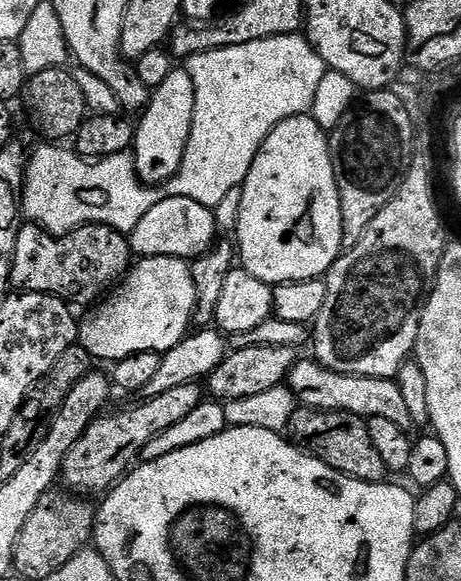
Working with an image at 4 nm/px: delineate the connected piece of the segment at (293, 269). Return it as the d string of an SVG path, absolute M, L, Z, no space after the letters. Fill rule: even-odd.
M300 115L285 119L265 139L265 143L257 151L253 159L253 167L249 167L249 175L243 180L241 186L241 211L239 212L239 227L237 230L237 257L242 268L252 273L257 279L261 279L269 286L283 285L287 281L313 281L322 278L331 270L332 263L344 252L343 247L343 220L341 219L341 199L337 179L333 175L333 159L329 151L329 133L317 124L314 117Z

